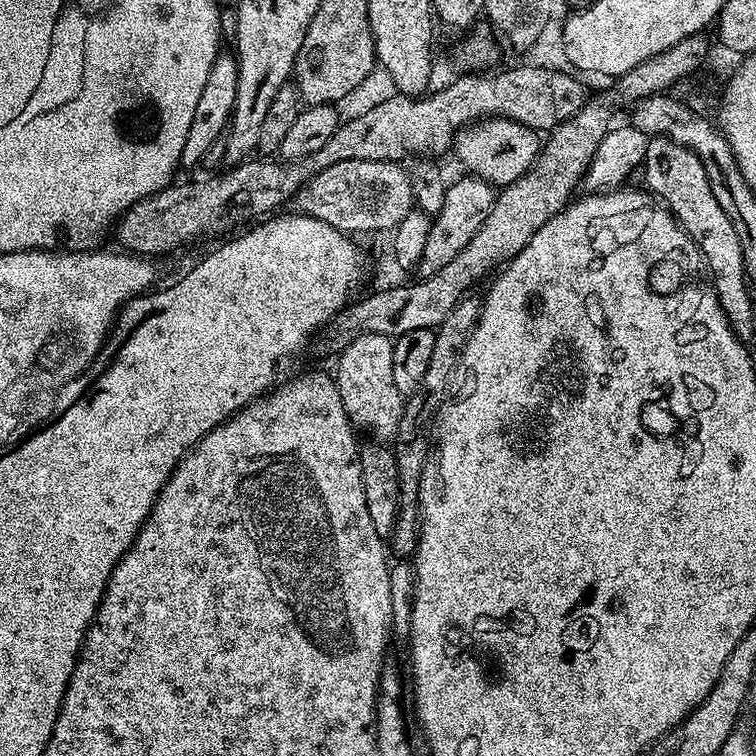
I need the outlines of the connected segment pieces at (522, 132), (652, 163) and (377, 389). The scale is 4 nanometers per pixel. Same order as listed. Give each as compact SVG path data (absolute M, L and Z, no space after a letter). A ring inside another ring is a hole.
M491 117L468 125L453 140L455 153L467 173L484 180L496 188L509 185L532 168L542 143L539 133L513 120Z
M668 136L651 137L646 146L646 158L642 165L644 172L643 187L656 197L659 203L671 212L673 218L688 231L688 236L700 250L703 263L712 271L710 283L716 289L716 297L730 322L732 329L736 331L741 340L751 341L752 336L752 296L748 293L750 281L744 270L744 247L738 238L738 230L734 230L734 222L718 206L718 198L714 198L714 190L710 190L710 182L706 174L706 166L688 148L682 147L678 142L674 142Z
M363 332L350 346L346 346L335 357L336 389L342 398L348 420L353 429L369 432L376 442L392 442L400 430L400 419L406 407L405 397L394 386L393 337Z

